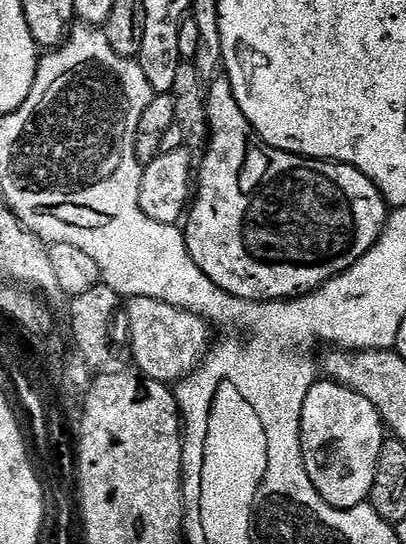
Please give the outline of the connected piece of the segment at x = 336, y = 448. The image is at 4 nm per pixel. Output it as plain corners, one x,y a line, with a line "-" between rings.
331,379
317,380
312,390
306,395
304,404
304,427
302,436
306,442
307,452
310,454
311,464
314,466
314,480
320,494
337,509
352,509
355,505
363,505
369,500
370,494
377,488
380,461
386,442
386,422
380,416
375,402
366,395
339,381

